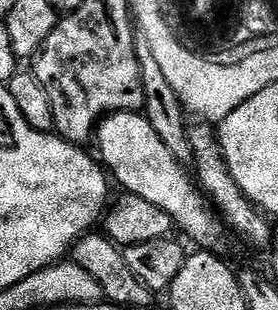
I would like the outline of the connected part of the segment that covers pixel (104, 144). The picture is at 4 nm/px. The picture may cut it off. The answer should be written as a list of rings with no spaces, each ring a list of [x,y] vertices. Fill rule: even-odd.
[[[145,113],[106,115],[96,127],[97,142],[98,150],[102,153],[101,165],[115,183],[118,181],[123,186],[121,189],[125,193],[140,196],[140,200],[148,200],[148,204],[156,204],[156,208],[164,208],[164,212],[172,216],[175,227],[179,231],[183,230],[195,242],[195,247],[211,252],[219,249],[217,246],[228,235],[227,227],[212,209],[187,167],[180,165],[164,141],[160,140]]]

